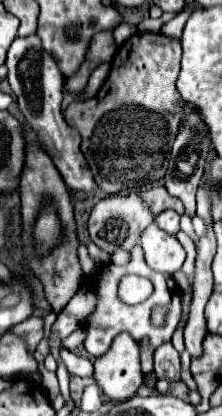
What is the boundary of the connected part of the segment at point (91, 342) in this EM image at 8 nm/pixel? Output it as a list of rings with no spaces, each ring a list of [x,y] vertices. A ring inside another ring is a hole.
[[[134,246],[134,248],[130,250],[130,260],[128,260],[128,264],[124,264],[124,266],[104,264],[98,272],[100,272],[100,280],[98,280],[96,284],[92,284],[94,290],[96,290],[96,296],[98,296],[98,304],[96,304],[96,310],[86,318],[86,330],[88,330],[86,340],[84,340],[86,352],[92,354],[92,356],[102,356],[102,354],[110,348],[110,342],[112,342],[120,332],[126,330],[126,332],[130,332],[130,334],[136,338],[136,342],[140,342],[142,338],[148,338],[148,340],[150,340],[152,348],[148,348],[148,350],[142,348],[142,372],[144,372],[144,374],[152,372],[152,352],[154,352],[154,348],[158,348],[160,344],[168,342],[168,340],[172,338],[172,332],[176,330],[176,324],[180,322],[180,314],[168,314],[166,326],[154,328],[154,326],[150,324],[150,314],[152,314],[152,308],[154,308],[156,304],[168,306],[168,310],[170,310],[170,306],[172,306],[172,290],[170,290],[170,278],[172,278],[172,276],[148,268],[146,262],[144,262],[142,248],[140,248],[140,246]],[[126,274],[136,274],[136,276],[148,278],[148,280],[154,284],[154,294],[152,294],[148,300],[144,300],[142,304],[136,304],[136,306],[128,306],[128,304],[120,302],[118,296],[116,296],[116,288],[118,288],[120,278],[126,276]]]

